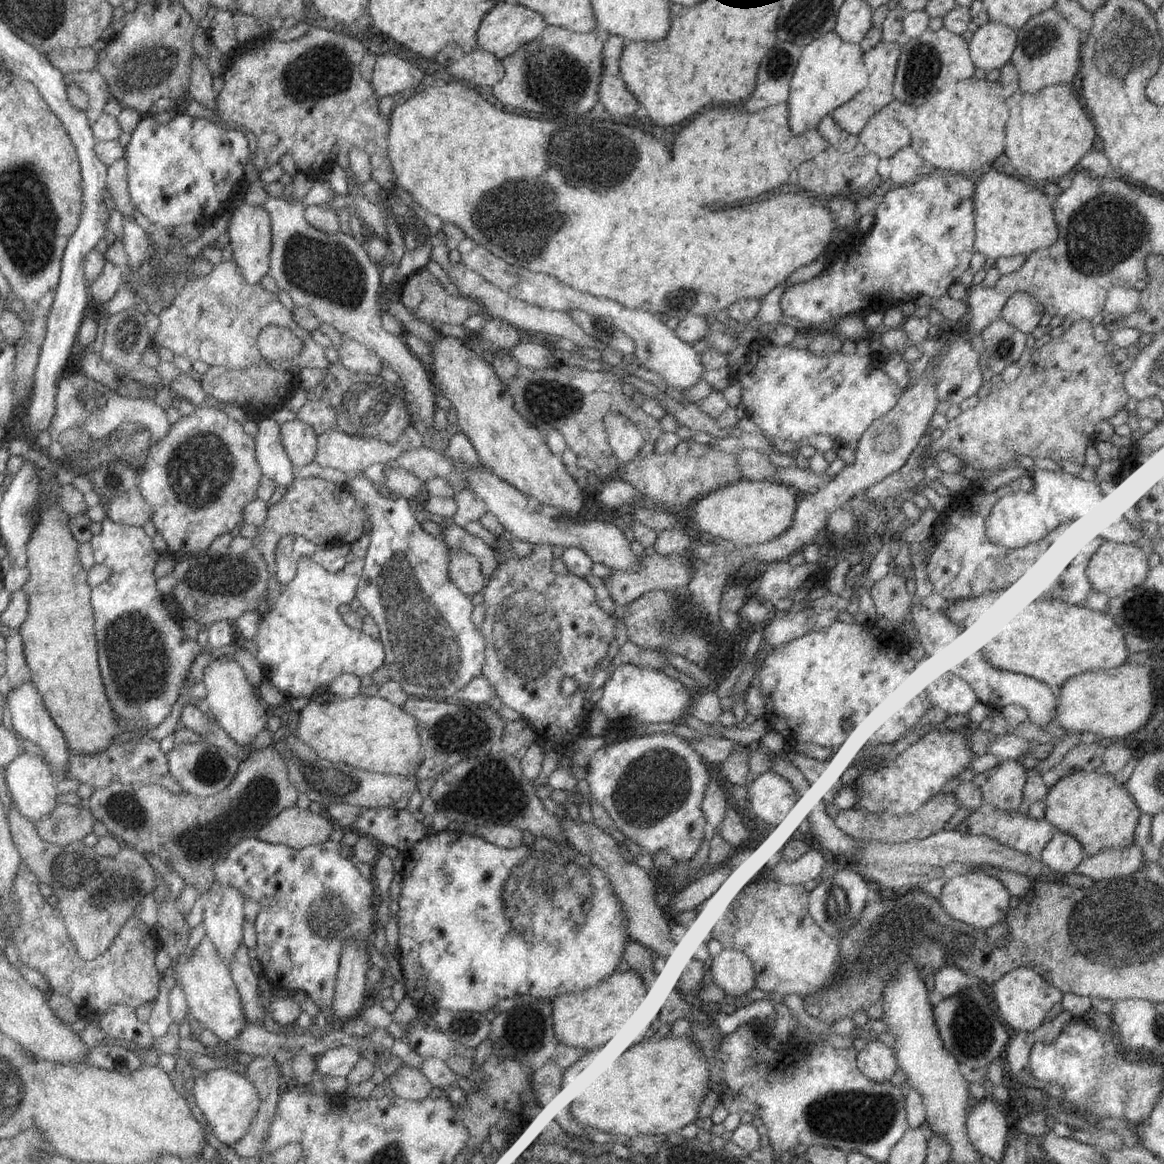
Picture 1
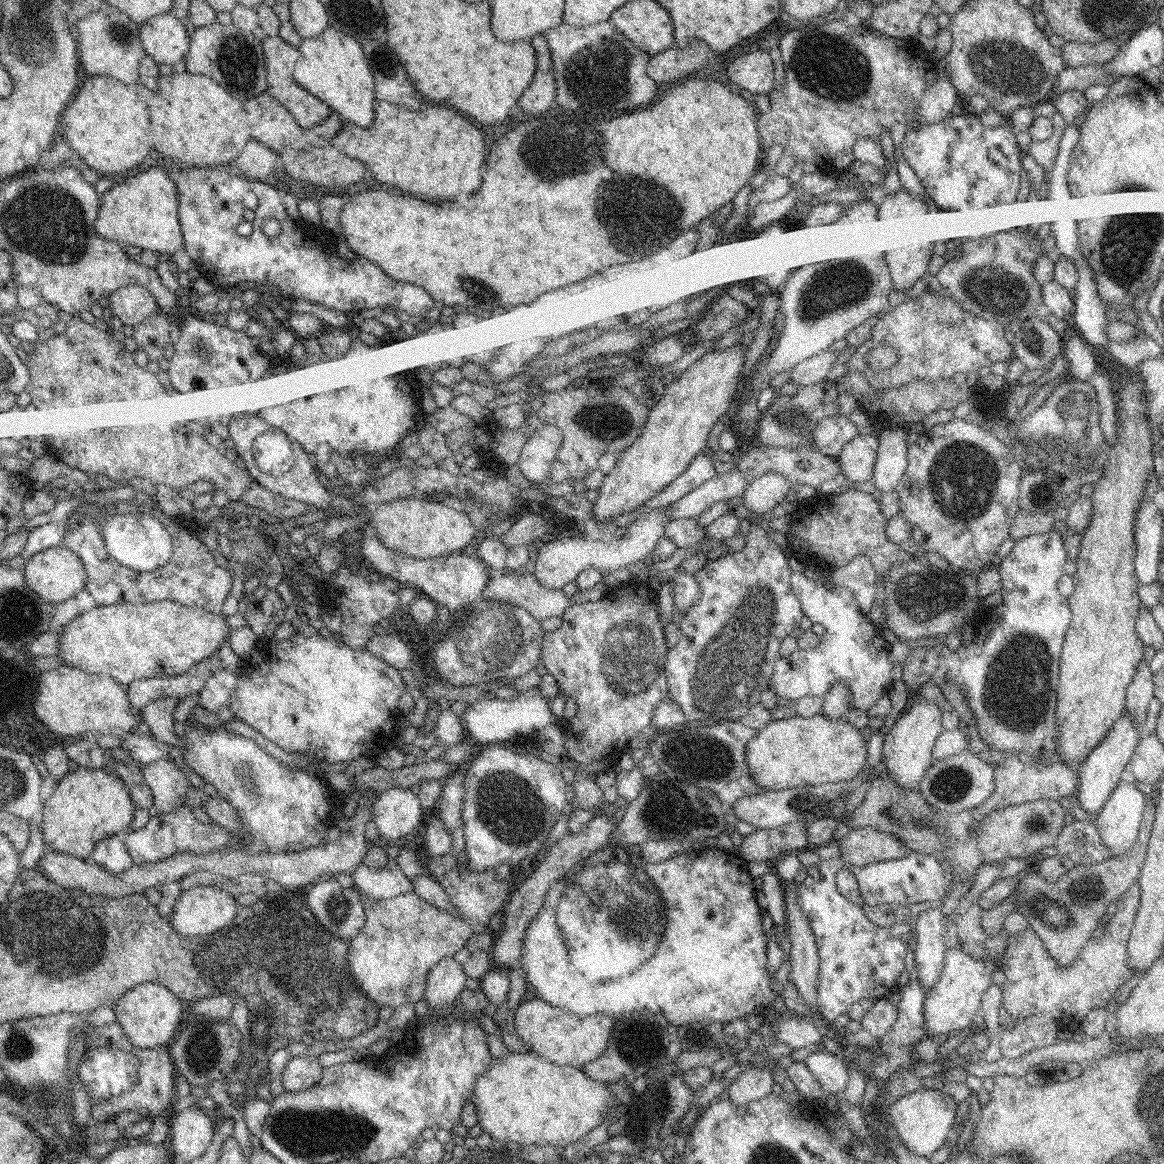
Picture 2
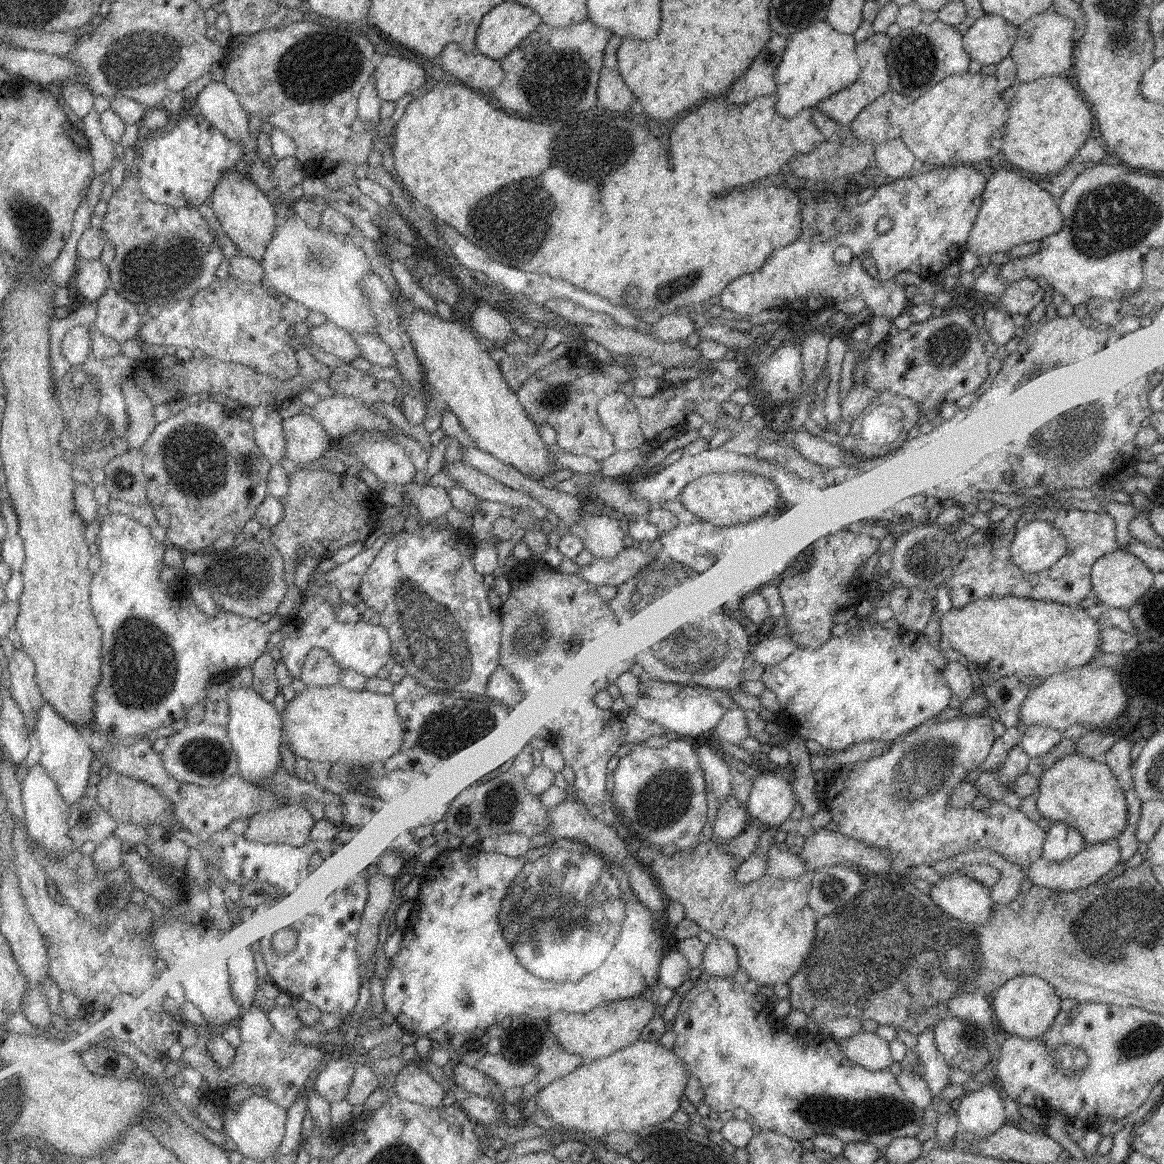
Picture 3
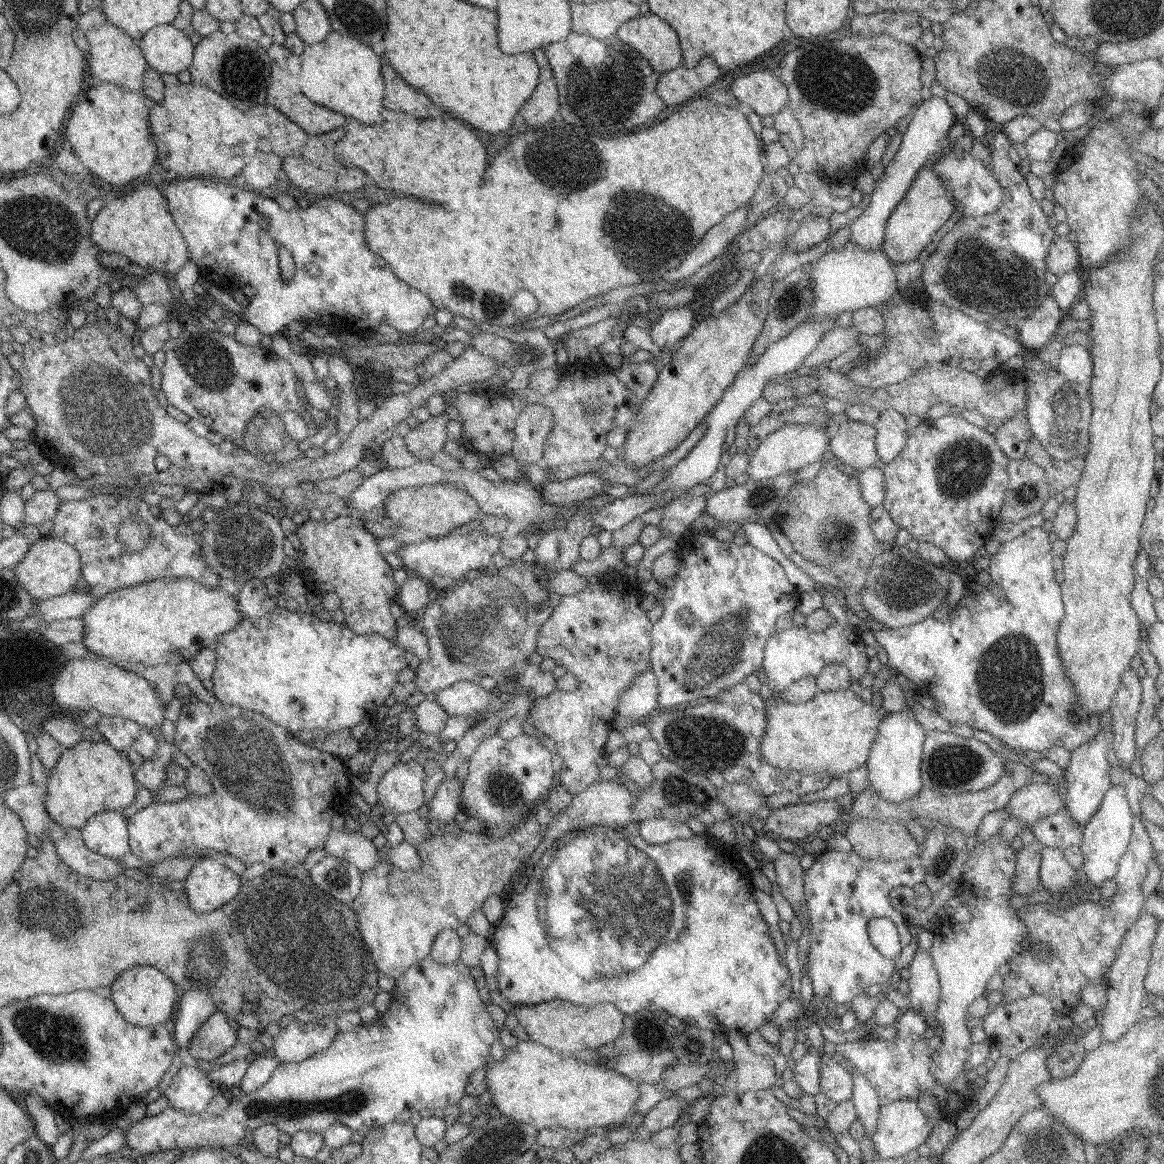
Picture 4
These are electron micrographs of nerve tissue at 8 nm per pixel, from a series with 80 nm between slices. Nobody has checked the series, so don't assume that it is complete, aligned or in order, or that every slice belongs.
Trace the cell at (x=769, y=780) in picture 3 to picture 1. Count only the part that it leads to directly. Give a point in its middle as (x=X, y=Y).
(x=772, y=799)

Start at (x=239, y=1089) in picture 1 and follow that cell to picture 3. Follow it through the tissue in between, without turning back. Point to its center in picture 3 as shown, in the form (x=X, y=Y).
(x=256, y=1129)

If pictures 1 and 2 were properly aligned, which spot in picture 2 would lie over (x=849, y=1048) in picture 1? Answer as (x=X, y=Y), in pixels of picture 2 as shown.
(x=326, y=1066)

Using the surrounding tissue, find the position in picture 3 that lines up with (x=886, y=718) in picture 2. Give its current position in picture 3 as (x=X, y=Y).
(x=273, y=693)

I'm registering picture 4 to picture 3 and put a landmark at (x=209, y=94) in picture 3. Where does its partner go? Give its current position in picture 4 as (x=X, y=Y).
(x=943, y=111)

